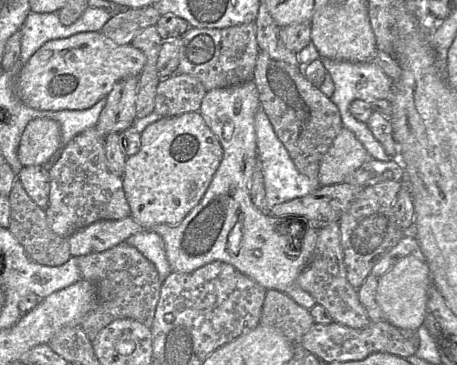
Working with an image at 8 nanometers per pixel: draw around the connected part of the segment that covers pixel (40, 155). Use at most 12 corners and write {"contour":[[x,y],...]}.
{"contour":[[31,120],[17,154],[23,167],[44,166],[61,151],[59,123]]}

